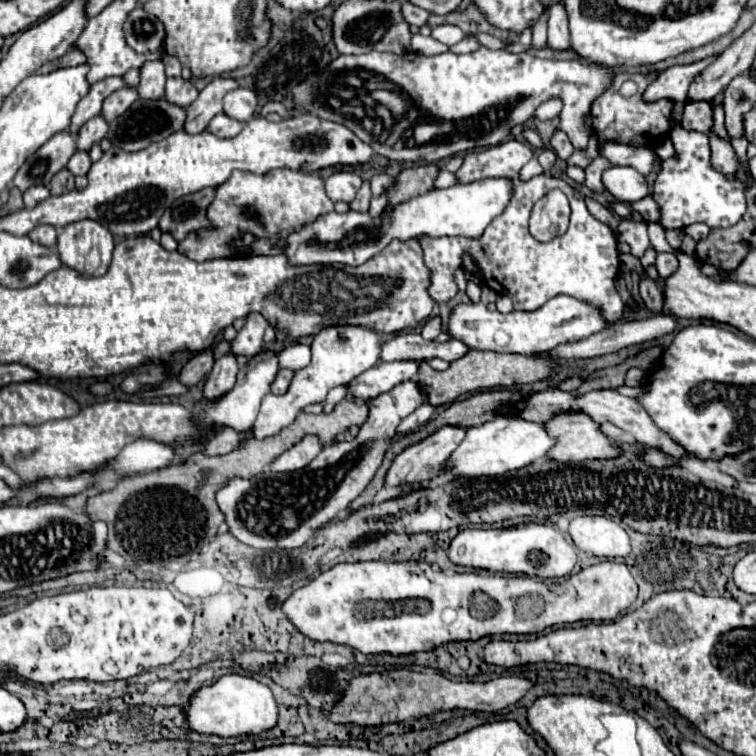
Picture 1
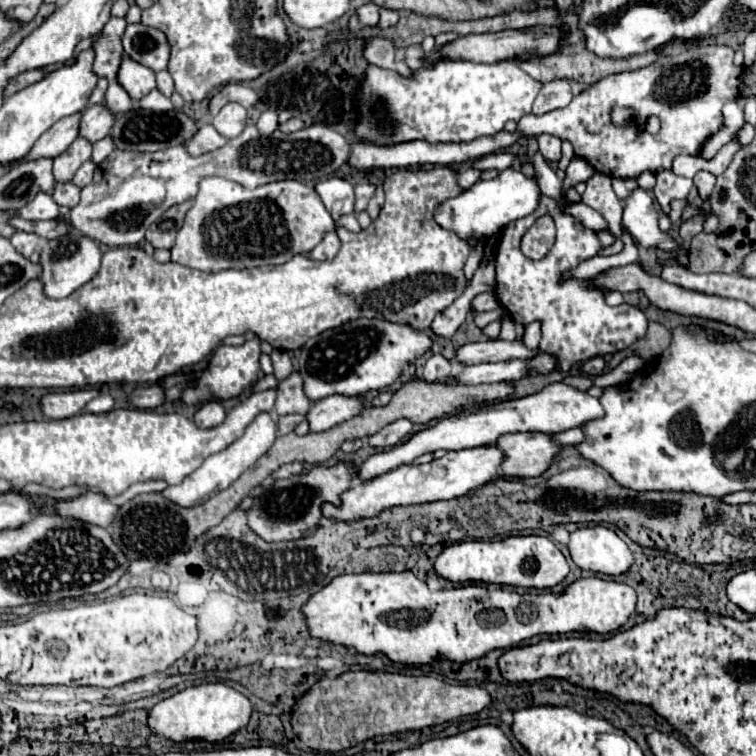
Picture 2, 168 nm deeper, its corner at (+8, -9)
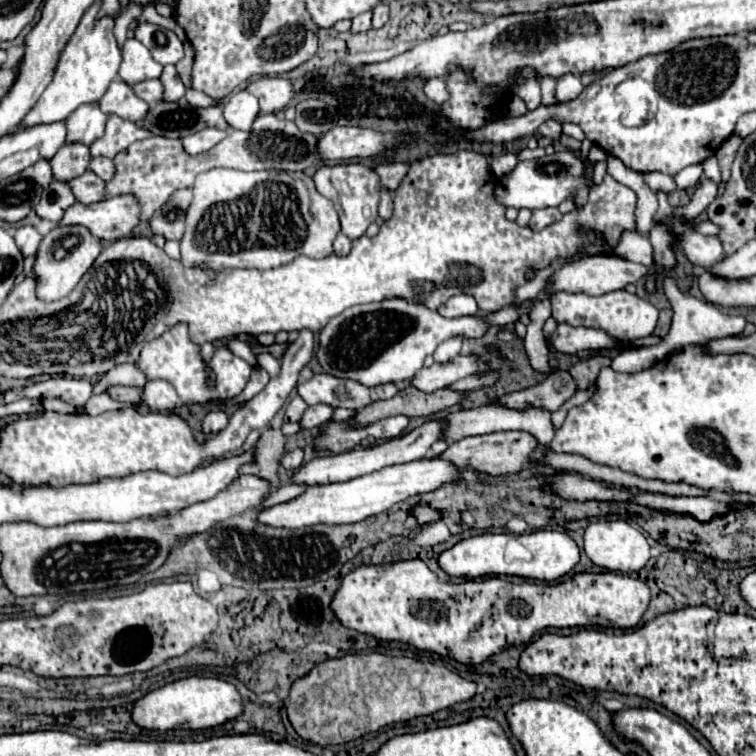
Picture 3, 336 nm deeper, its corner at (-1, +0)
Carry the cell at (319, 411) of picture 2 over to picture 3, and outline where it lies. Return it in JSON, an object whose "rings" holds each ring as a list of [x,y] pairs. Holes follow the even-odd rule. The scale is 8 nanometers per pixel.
{"rings":[[[316,404],[316,406],[308,406],[306,412],[300,418],[300,428],[302,430],[310,430],[316,426],[326,424],[332,418],[332,408],[328,404]]]}

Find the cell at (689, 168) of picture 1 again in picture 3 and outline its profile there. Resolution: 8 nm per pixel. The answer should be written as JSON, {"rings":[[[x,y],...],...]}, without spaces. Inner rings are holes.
{"rings":[[[694,164],[694,166],[688,166],[684,168],[682,172],[678,172],[674,176],[678,188],[692,188],[696,186],[696,182],[702,178],[702,164]]]}

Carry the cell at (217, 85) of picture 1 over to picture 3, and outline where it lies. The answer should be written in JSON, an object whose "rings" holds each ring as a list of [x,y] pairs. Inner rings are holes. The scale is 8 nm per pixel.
{"rings":[[[264,76],[256,82],[252,82],[246,90],[252,92],[260,100],[262,112],[284,110],[288,106],[288,102],[292,102],[296,98],[296,90],[294,90],[292,82],[286,78],[278,78],[278,76],[276,78]]]}

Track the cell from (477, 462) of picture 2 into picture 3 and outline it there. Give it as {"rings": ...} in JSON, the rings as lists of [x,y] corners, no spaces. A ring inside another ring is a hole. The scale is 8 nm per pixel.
{"rings":[[[424,458],[408,464],[398,464],[348,482],[308,486],[298,498],[264,508],[258,514],[258,524],[274,526],[274,528],[304,528],[312,524],[356,524],[362,522],[364,518],[386,512],[396,502],[402,502],[410,496],[432,492],[446,482],[456,482],[460,480],[460,476],[462,472],[458,472],[450,462],[438,458]]]}

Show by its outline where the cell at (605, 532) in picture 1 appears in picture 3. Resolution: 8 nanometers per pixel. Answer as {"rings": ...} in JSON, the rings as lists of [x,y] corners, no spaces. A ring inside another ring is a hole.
{"rings":[[[624,520],[614,522],[592,522],[584,534],[584,552],[600,568],[612,572],[638,572],[650,560],[650,544],[642,532],[632,528]]]}

